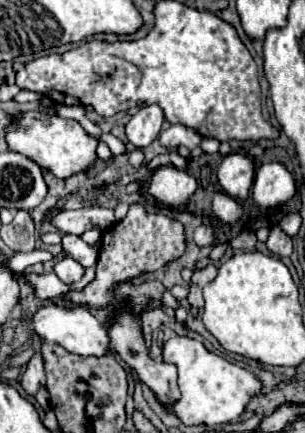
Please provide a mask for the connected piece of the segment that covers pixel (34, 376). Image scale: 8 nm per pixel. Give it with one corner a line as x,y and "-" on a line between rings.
37,352
33,356
33,360
29,362
25,374
21,376
21,386
29,396
35,396
39,392
39,388
45,386
45,372
43,372
43,360
41,354

